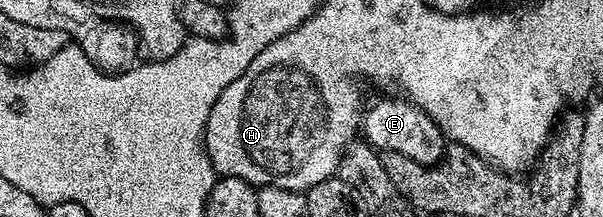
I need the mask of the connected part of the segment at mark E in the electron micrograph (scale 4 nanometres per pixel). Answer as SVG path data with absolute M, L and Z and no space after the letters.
M376 100L362 112L362 136L367 143L380 152L406 154L414 162L435 167L447 155L448 140L444 132L411 100Z

